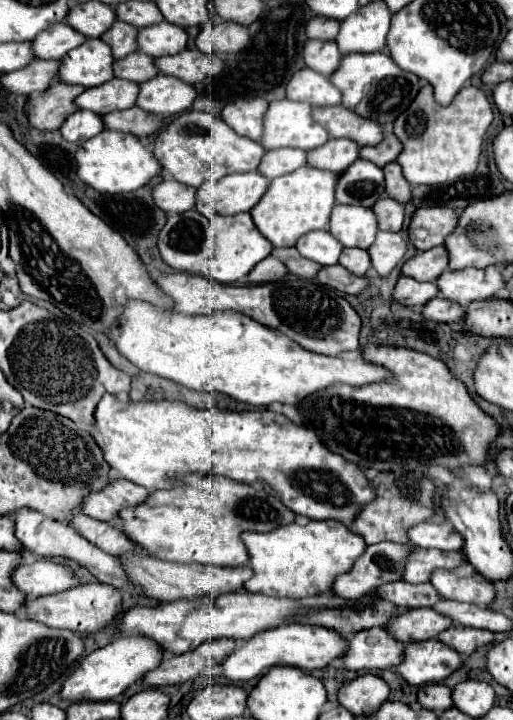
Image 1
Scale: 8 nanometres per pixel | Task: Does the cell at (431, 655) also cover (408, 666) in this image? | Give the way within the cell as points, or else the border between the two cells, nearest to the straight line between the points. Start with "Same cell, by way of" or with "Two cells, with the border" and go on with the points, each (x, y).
Same cell, by way of (426, 656)

